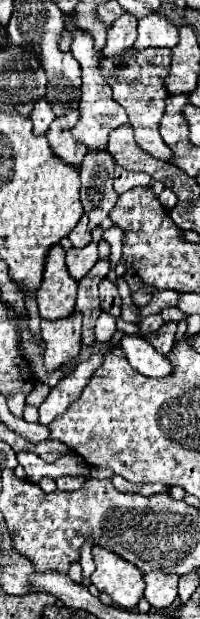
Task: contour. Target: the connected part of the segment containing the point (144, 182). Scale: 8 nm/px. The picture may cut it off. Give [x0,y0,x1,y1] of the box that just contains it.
[113,163,154,195]

